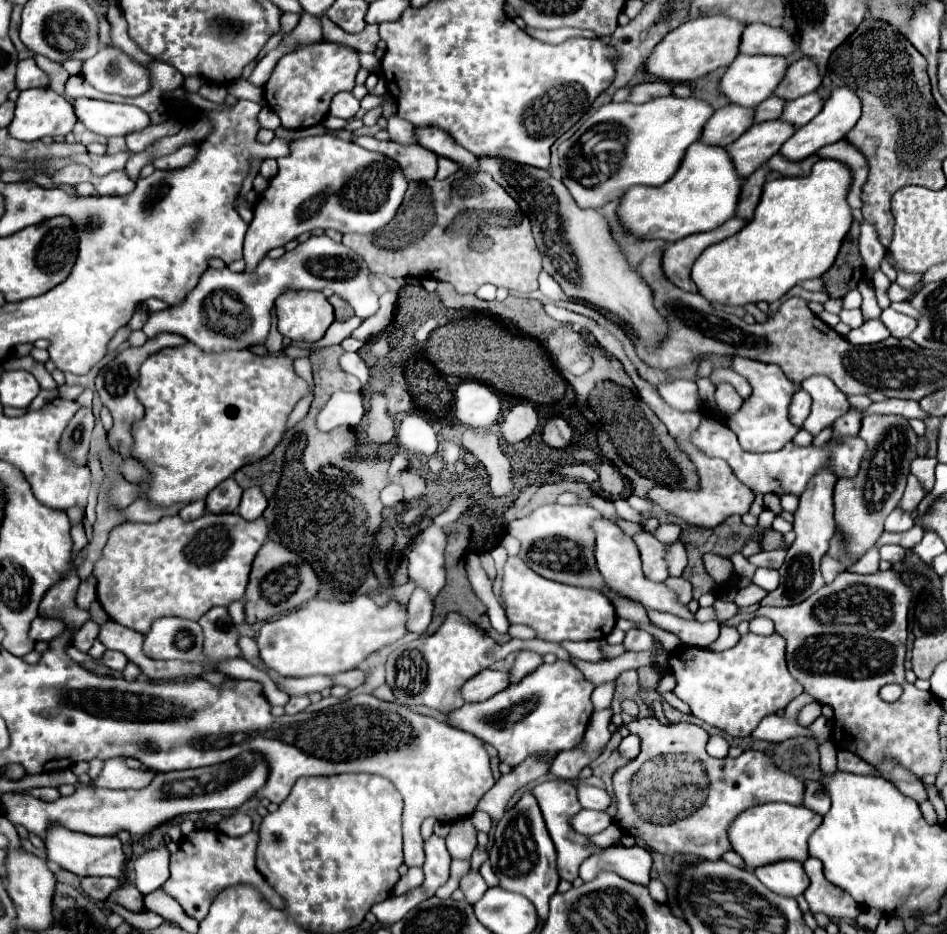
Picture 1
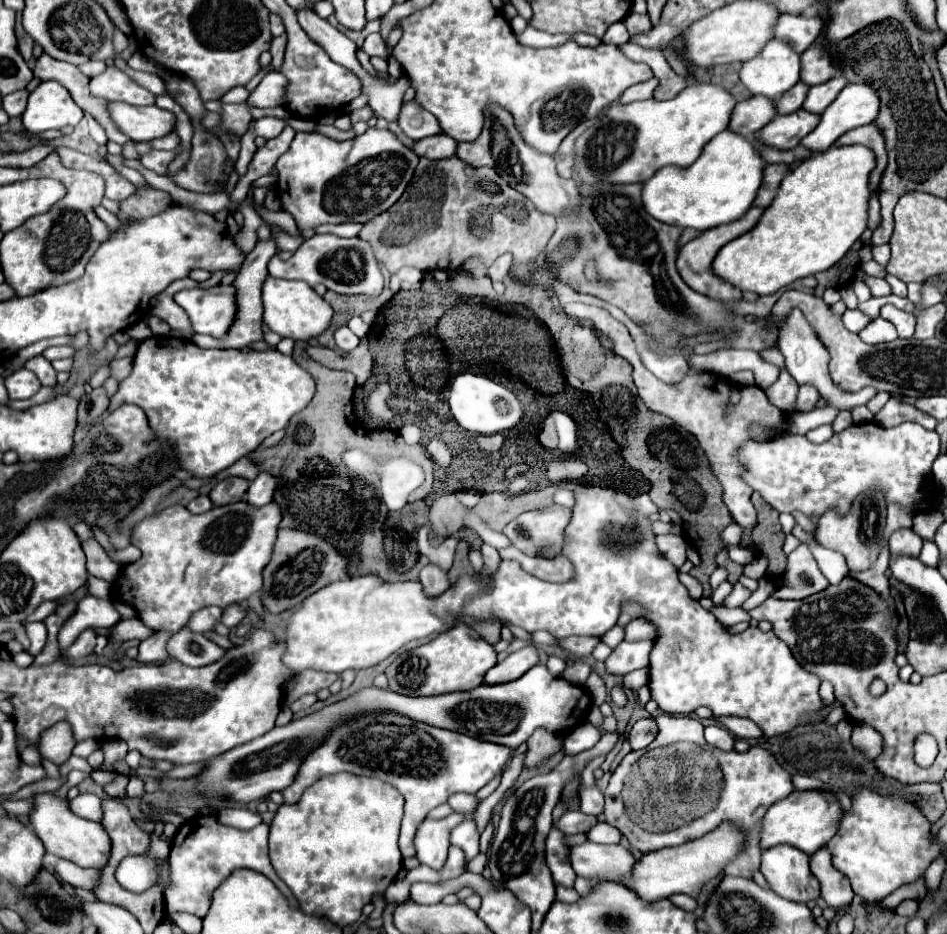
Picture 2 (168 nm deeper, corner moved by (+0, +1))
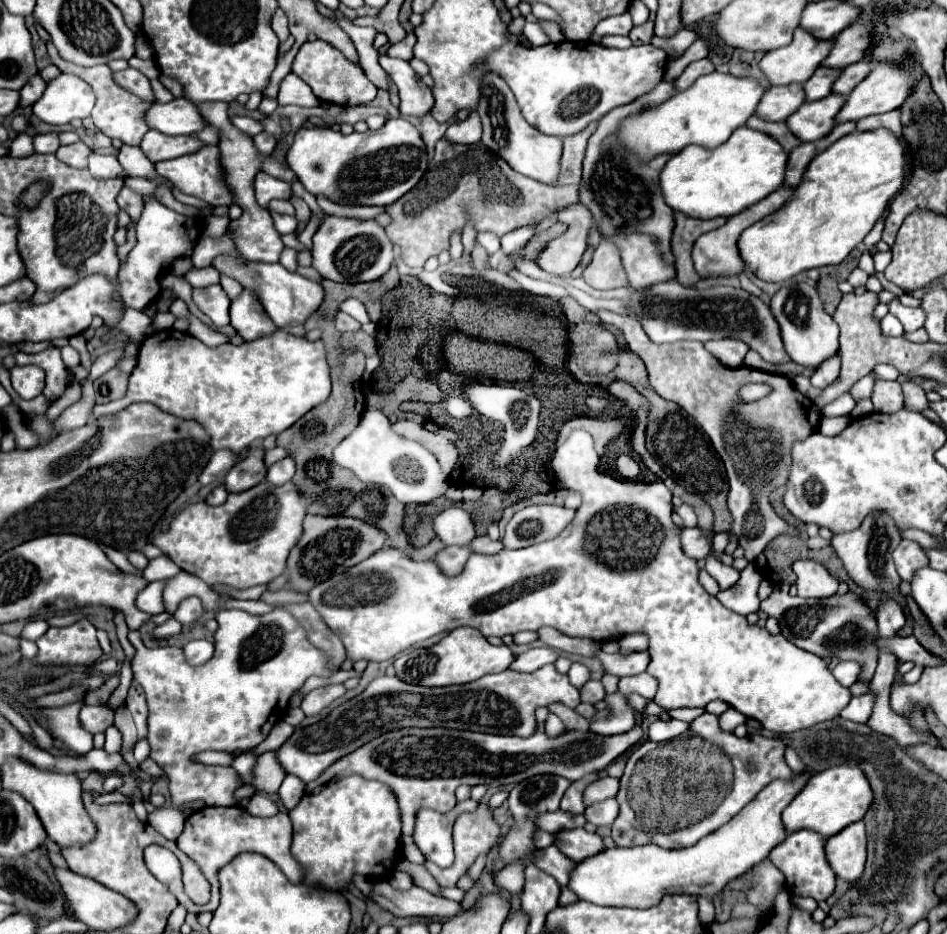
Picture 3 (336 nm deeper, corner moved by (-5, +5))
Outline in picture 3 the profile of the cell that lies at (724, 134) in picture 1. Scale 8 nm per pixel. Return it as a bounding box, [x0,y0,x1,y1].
[757,85,805,121]

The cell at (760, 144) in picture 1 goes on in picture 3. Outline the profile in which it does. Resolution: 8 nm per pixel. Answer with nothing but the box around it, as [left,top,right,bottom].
[789,93,845,141]

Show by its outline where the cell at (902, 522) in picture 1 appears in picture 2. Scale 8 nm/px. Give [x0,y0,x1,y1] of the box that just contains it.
[890,529,922,557]

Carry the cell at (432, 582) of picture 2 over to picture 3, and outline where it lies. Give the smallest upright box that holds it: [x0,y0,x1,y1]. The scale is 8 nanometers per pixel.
[433,545,473,575]

